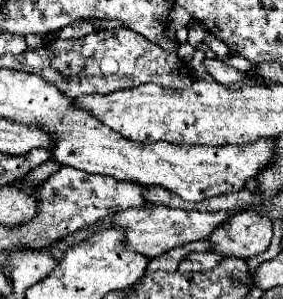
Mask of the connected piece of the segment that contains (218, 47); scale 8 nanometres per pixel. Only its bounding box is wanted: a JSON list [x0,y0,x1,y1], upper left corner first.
[203,34,229,58]

